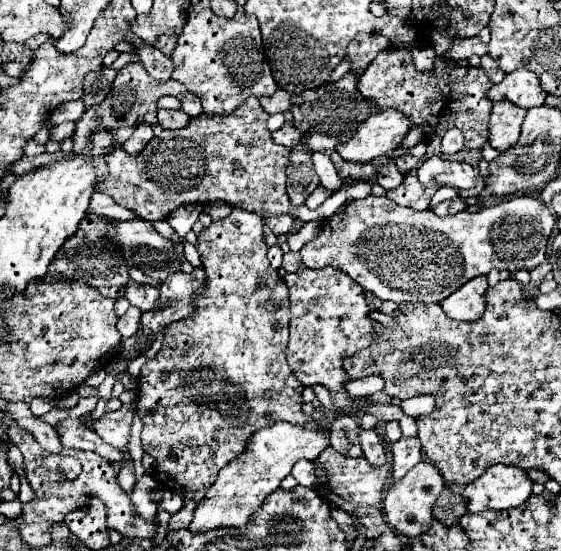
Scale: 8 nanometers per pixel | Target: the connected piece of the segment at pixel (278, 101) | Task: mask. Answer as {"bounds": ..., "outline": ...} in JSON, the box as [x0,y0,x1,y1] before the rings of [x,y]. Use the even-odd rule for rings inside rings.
{"bounds":[260,88,292,114],"outline":[[[278,88],[272,96],[260,98],[260,104],[262,104],[262,108],[264,108],[268,114],[276,114],[276,112],[286,112],[286,110],[290,110],[290,98],[292,98],[290,92],[286,94],[286,90]]]}

